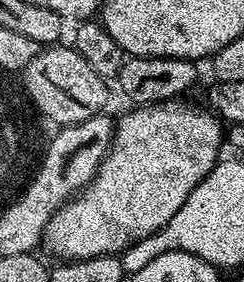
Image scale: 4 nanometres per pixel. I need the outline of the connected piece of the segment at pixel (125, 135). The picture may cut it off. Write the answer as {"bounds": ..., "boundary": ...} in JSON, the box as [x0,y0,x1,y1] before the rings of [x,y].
{"bounds":[43,99,222,263],"boundary":[[[177,99],[175,101],[161,101],[158,105],[141,105],[133,108],[131,110],[133,113],[126,114],[121,121],[119,119],[115,122],[115,133],[112,136],[112,144],[104,157],[104,161],[98,166],[95,177],[92,178],[91,183],[76,194],[73,200],[65,203],[50,219],[50,223],[44,232],[43,248],[48,248],[56,256],[56,259],[64,263],[88,261],[92,257],[101,257],[102,255],[119,255],[124,250],[129,249],[135,241],[141,241],[150,235],[154,235],[159,229],[166,227],[166,223],[170,223],[170,219],[174,213],[182,207],[182,203],[186,203],[186,199],[190,193],[198,187],[198,183],[202,183],[202,179],[206,179],[208,172],[213,169],[216,162],[221,160],[222,157],[222,153],[220,153],[220,141],[222,145],[222,121],[220,117],[207,108],[205,108],[206,110],[199,109],[198,106],[187,105],[186,102],[187,100]]]}

